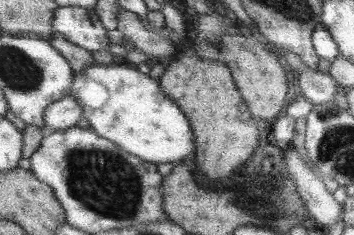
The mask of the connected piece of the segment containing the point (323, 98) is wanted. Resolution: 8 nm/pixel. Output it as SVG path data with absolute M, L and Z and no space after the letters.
M299 68L298 87L313 106L333 103L338 83L326 72Z

